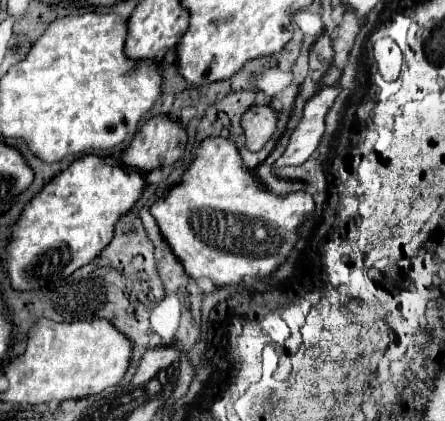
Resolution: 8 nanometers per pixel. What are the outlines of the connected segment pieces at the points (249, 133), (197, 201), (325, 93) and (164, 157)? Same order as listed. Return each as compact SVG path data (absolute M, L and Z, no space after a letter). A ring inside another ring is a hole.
M254 105L242 115L240 123L246 135L246 149L260 151L276 131L276 111L268 105Z
M206 137L180 183L150 207L162 237L186 273L194 279L208 277L218 287L246 277L268 277L290 255L298 227L312 211L314 201L304 191L284 197L264 191L242 165L236 143L222 137Z
M332 85L332 87L324 87L316 93L316 97L312 97L302 111L302 119L296 125L286 151L282 153L282 157L274 163L274 167L286 167L286 165L302 165L318 147L320 137L324 133L324 117L330 109L330 105L334 103L334 99L338 97L340 87Z
M152 117L134 135L120 161L134 171L148 173L162 165L172 165L182 157L186 131L164 117Z

